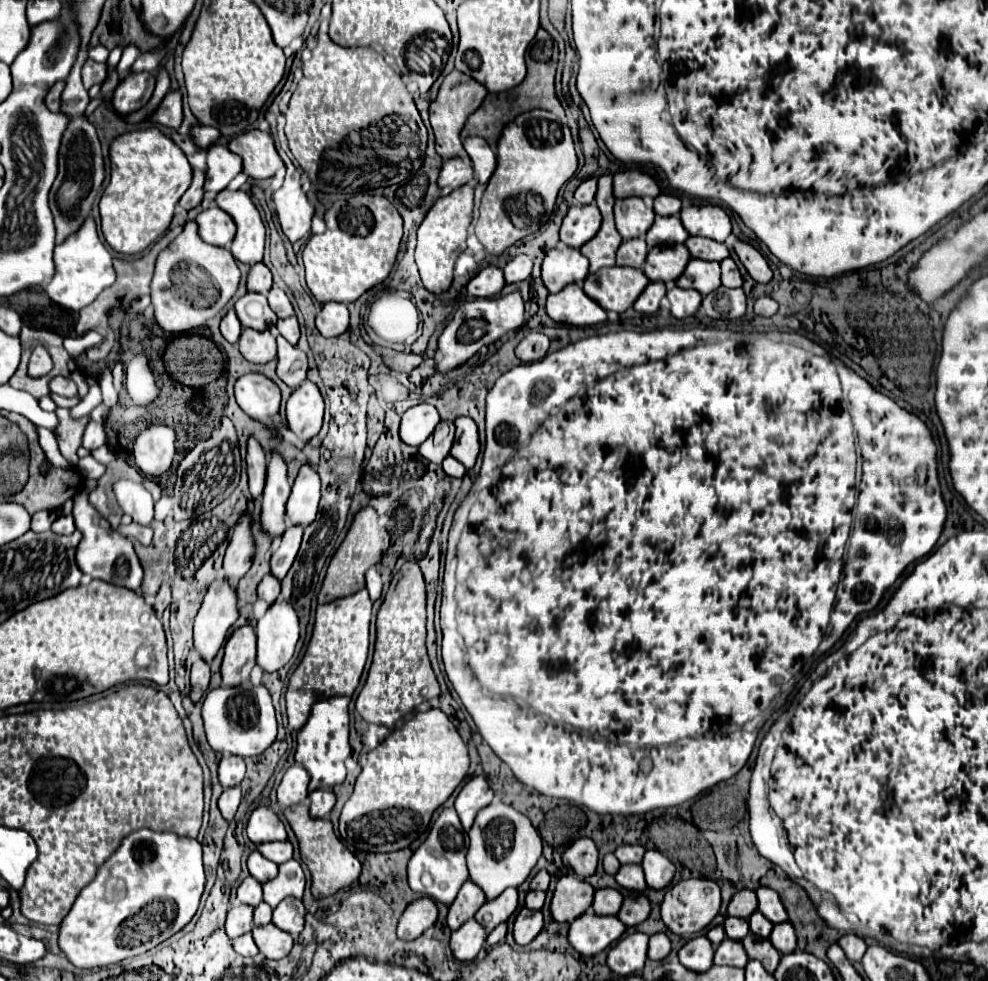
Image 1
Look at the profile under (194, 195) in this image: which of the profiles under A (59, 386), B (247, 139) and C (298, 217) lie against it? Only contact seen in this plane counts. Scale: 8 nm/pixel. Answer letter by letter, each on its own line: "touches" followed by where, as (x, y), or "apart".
A: apart
B: apart
C: apart

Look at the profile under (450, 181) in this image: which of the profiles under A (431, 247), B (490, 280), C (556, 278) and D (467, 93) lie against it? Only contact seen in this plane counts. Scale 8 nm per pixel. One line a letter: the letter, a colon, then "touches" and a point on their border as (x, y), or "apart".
A: touches (463, 184)
B: apart
C: apart
D: touches (453, 156)

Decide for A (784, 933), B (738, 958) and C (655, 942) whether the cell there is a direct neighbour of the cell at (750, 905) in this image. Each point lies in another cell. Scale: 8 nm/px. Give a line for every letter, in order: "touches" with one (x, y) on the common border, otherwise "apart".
A: apart
B: apart
C: apart

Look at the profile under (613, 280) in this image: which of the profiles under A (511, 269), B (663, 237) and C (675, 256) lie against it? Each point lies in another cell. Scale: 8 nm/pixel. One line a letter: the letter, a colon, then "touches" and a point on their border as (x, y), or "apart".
A: apart
B: apart
C: touches (646, 275)

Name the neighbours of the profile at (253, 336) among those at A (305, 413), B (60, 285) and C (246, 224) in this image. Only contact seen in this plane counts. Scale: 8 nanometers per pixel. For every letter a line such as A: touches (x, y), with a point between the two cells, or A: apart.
A: apart
B: apart
C: apart

